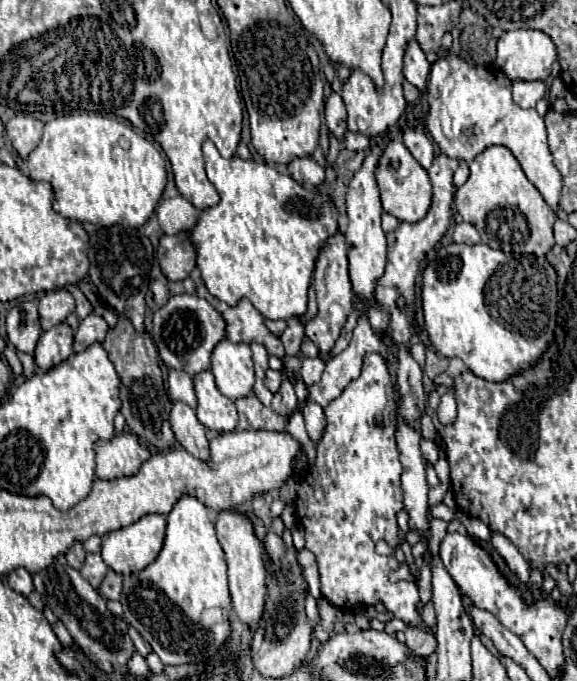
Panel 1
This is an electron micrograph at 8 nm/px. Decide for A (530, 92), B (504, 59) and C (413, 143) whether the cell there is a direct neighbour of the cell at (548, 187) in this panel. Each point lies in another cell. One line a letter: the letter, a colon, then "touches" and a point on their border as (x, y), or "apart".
A: touches (516, 103)
B: touches (504, 73)
C: touches (432, 139)

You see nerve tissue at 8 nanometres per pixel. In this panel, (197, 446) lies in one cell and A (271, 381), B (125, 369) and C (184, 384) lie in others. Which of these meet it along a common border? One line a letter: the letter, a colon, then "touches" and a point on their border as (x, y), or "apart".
A: apart
B: touches (171, 427)
C: touches (185, 403)

